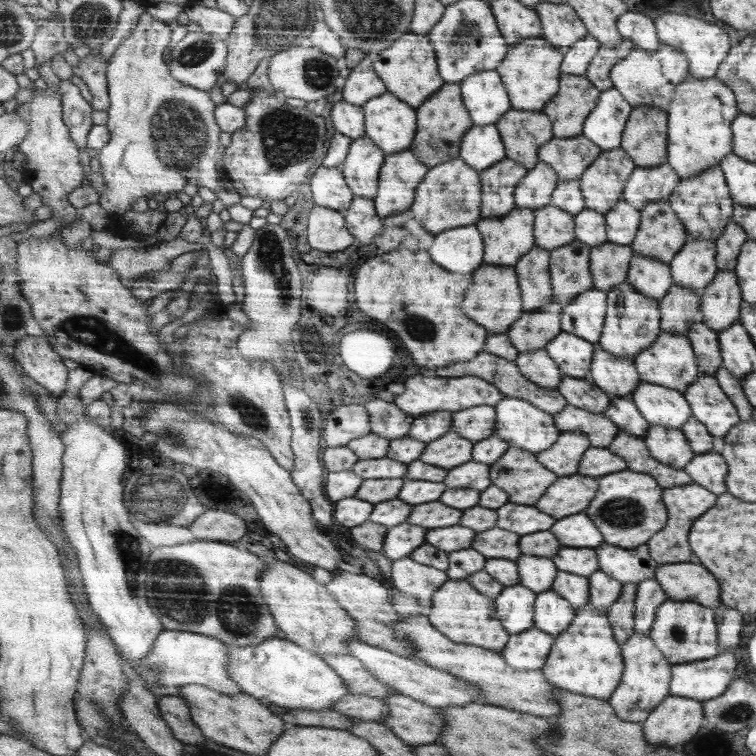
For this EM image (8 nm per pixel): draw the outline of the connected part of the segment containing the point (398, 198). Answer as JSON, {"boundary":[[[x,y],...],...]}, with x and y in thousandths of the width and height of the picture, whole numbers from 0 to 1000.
{"boundary":[[[542,198],[509,206],[500,237],[499,261],[493,263],[499,283],[507,291],[545,272],[550,246],[558,241],[563,225],[567,222]]]}

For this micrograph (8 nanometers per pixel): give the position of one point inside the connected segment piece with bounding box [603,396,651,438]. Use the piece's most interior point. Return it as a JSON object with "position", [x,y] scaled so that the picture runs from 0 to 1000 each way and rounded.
{"position":[823,544]}

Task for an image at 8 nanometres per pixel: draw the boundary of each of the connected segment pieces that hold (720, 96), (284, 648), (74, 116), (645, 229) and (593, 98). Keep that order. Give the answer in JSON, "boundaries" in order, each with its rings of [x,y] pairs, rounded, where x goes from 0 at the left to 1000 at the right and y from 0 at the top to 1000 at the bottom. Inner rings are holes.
{"boundaries":[[[[911,101],[896,114],[892,135],[884,139],[884,214],[892,229],[902,235],[926,231],[931,225],[952,220],[954,214],[970,202],[968,164],[979,153],[975,130],[967,115],[954,104],[918,103]]],[[[373,841],[357,843],[345,852],[302,856],[306,868],[303,889],[320,917],[336,923],[354,923],[378,938],[434,938],[463,914],[450,892],[422,866],[403,860]]],[[[91,104],[81,108],[79,119],[86,138],[86,160],[94,177],[101,184],[103,194],[118,200],[118,181],[127,167],[122,159],[126,143],[111,130],[106,114]]],[[[884,265],[852,272],[840,316],[832,323],[837,336],[885,348],[910,319],[910,306]]],[[[749,98],[749,103],[743,103],[743,124],[716,146],[731,161],[731,179],[737,183],[765,181],[794,124],[795,119],[774,98]]]]}

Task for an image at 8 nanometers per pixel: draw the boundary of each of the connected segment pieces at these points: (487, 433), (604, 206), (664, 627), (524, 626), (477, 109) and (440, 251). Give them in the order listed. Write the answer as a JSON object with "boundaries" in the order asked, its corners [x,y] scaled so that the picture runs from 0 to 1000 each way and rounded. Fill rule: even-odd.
{"boundaries":[[[[627,537],[622,542],[603,545],[598,550],[598,566],[606,574],[616,574],[624,585],[640,583],[656,571],[657,545],[655,537]]],[[[820,194],[798,201],[766,235],[774,276],[799,283],[810,278],[824,265],[828,238],[841,222],[832,204]]],[[[882,794],[870,804],[869,819],[857,841],[889,880],[931,874],[950,868],[944,810],[921,796]]],[[[689,772],[667,776],[653,792],[657,813],[675,841],[709,828],[710,783]]],[[[657,91],[626,98],[611,107],[608,114],[615,140],[630,167],[655,164],[679,143]]],[[[608,299],[606,304],[590,304],[574,315],[574,325],[569,325],[569,341],[579,347],[579,352],[590,352],[590,357],[601,357],[606,362],[630,360],[630,354],[640,349],[640,312],[630,304],[630,299]]]]}

